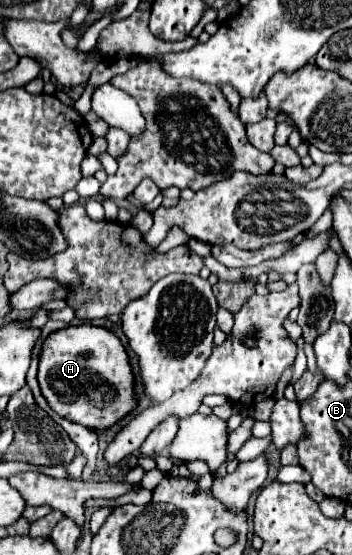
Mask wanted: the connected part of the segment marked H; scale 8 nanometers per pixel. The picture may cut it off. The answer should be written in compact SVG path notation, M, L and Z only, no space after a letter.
M90 323L70 325L54 331L42 345L38 383L52 409L74 423L90 429L108 429L138 405L134 371L120 339L106 327Z

